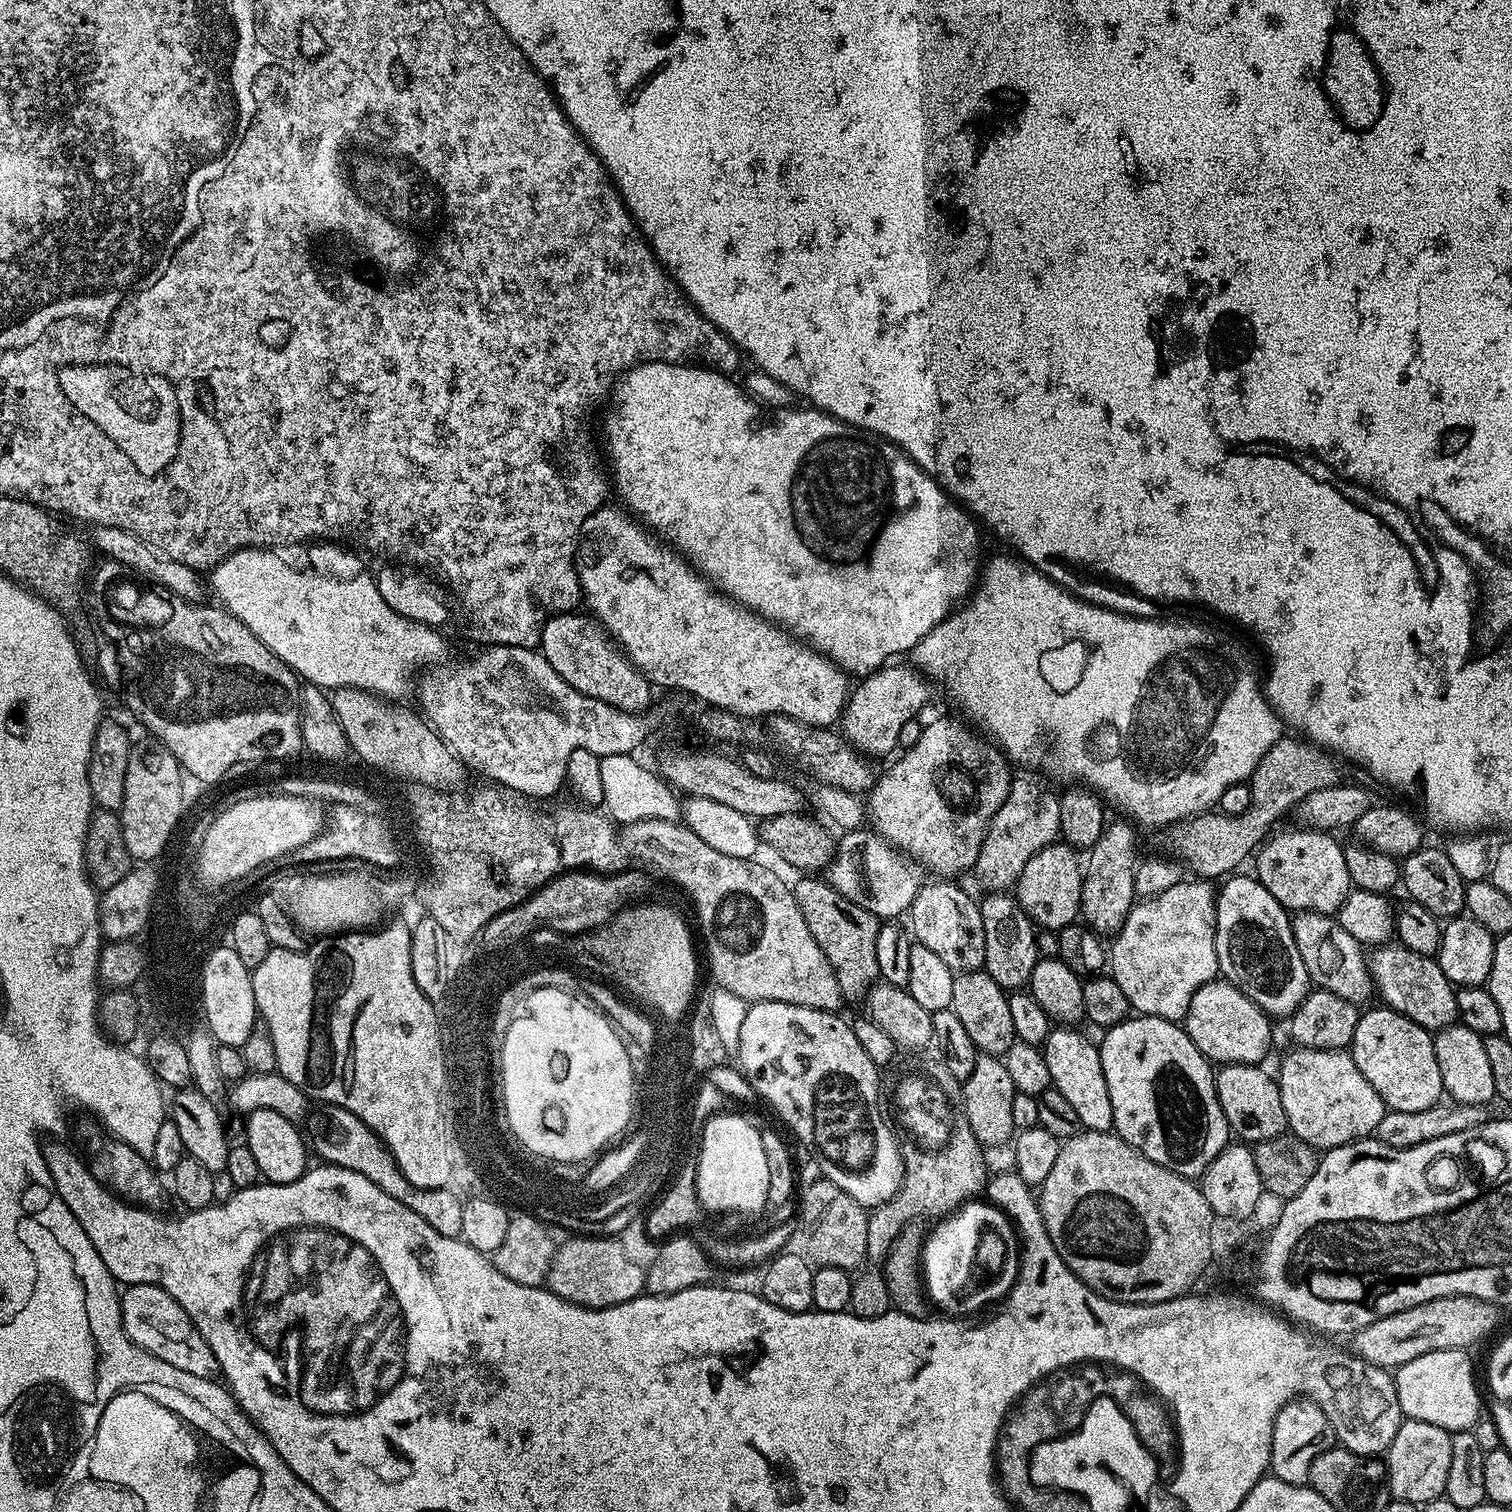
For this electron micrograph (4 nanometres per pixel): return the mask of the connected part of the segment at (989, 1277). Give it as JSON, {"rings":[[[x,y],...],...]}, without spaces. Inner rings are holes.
{"rings":[[[969,1202],[956,1209],[947,1218],[941,1219],[926,1237],[923,1271],[926,1273],[926,1292],[940,1308],[945,1308],[952,1318],[964,1318],[967,1312],[976,1312],[991,1300],[1007,1297],[1016,1282],[1020,1270],[1020,1250],[1016,1229],[1011,1220],[991,1202]],[[988,1230],[996,1236],[996,1242],[984,1242]],[[982,1236],[982,1252],[976,1256],[976,1284],[972,1270],[972,1284],[964,1284],[964,1272],[970,1272],[972,1254],[976,1254],[976,1242]],[[970,1292],[974,1296],[970,1296]]]}

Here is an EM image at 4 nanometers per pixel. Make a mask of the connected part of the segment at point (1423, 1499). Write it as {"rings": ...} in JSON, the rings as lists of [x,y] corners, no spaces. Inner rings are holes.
{"rings":[[[1407,1418],[1401,1419],[1398,1430],[1394,1434],[1394,1442],[1390,1442],[1386,1453],[1388,1466],[1388,1490],[1391,1499],[1405,1500],[1411,1504],[1423,1506],[1426,1502],[1437,1500],[1444,1495],[1446,1474],[1450,1474],[1450,1442],[1452,1433],[1438,1426],[1430,1426],[1430,1422],[1418,1422]]]}

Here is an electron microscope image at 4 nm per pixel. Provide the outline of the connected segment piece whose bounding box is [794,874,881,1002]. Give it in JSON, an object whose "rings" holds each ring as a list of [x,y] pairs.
{"rings":[[[812,874],[805,875],[794,884],[794,893],[798,909],[801,910],[810,933],[832,963],[843,999],[848,1002],[863,1001],[868,989],[879,977],[875,943],[881,925],[877,917],[862,910],[862,906],[854,906],[854,902],[850,902],[838,890],[834,890],[827,879],[817,878]]]}

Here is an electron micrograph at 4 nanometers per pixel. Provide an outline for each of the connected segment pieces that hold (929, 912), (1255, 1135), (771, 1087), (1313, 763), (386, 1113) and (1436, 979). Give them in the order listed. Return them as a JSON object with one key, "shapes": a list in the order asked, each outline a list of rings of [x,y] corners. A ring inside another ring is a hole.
{"shapes":[[[[956,882],[936,883],[940,884],[925,883],[906,913],[906,920],[912,923],[910,932],[915,943],[926,946],[926,950],[934,950],[934,954],[938,954],[938,958],[942,958],[942,962],[946,962],[946,966],[950,966],[953,973],[975,972],[983,969],[986,958],[986,930],[979,903],[975,899],[972,901],[971,894],[963,892]]],[[[1225,1064],[1215,1069],[1216,1093],[1233,1137],[1255,1146],[1288,1132],[1286,1110],[1282,1110],[1280,1085],[1260,1064]]],[[[758,1001],[753,1003],[748,1009],[745,1021],[742,1022],[742,1034],[740,1035],[740,1046],[738,1055],[740,1062],[738,1068],[743,1073],[745,1079],[748,1080],[757,1097],[765,1096],[768,1104],[797,1132],[800,1136],[812,1136],[812,1144],[820,1151],[820,1168],[823,1179],[834,1182],[834,1186],[838,1186],[838,1190],[846,1190],[846,1194],[850,1194],[850,1198],[854,1198],[854,1202],[858,1202],[863,1208],[874,1209],[880,1204],[885,1204],[897,1190],[900,1189],[902,1182],[902,1174],[904,1167],[902,1166],[902,1158],[900,1157],[900,1145],[897,1137],[888,1129],[886,1121],[880,1117],[880,1092],[876,1087],[879,1086],[880,1080],[876,1077],[878,1066],[874,1062],[870,1062],[870,1058],[866,1058],[866,1050],[862,1050],[862,1046],[858,1043],[858,1038],[854,1038],[854,1030],[851,1023],[841,1017],[842,1015],[835,1012],[823,1012],[820,1009],[808,1009],[806,1006],[790,1005],[780,1001]]],[[[1281,738],[1274,742],[1274,746],[1270,746],[1270,750],[1266,750],[1266,754],[1262,754],[1262,762],[1258,762],[1250,777],[1252,789],[1250,806],[1242,814],[1237,816],[1201,814],[1191,817],[1181,827],[1185,828],[1180,832],[1179,859],[1186,865],[1189,873],[1208,882],[1216,879],[1219,881],[1233,875],[1239,869],[1236,867],[1248,855],[1249,859],[1259,849],[1269,833],[1277,827],[1275,824],[1291,808],[1293,811],[1316,790],[1326,790],[1341,783],[1343,776],[1340,775],[1344,772],[1343,766],[1345,767],[1341,757],[1307,739],[1299,739]]],[[[392,924],[379,930],[361,930],[346,932],[339,936],[325,936],[309,943],[302,952],[285,948],[269,947],[262,966],[251,969],[254,998],[259,1019],[267,1024],[274,1038],[274,1054],[278,1054],[276,1063],[278,1072],[305,1093],[308,1098],[320,1104],[337,1104],[350,1114],[354,1114],[371,1132],[380,1139],[388,1153],[396,1160],[397,1167],[411,1184],[419,1188],[447,1188],[450,1184],[450,1168],[446,1164],[446,1154],[440,1145],[438,1130],[436,1088],[440,1088],[440,1048],[436,1048],[436,1027],[433,1006],[426,994],[419,989],[411,972],[411,936],[407,927]]],[[[1399,942],[1373,947],[1371,952],[1367,957],[1368,975],[1387,1007],[1393,1008],[1398,1014],[1410,1018],[1433,1034],[1457,1023],[1456,988],[1448,981],[1446,974],[1442,974],[1437,960],[1426,954],[1418,954]]]]}

